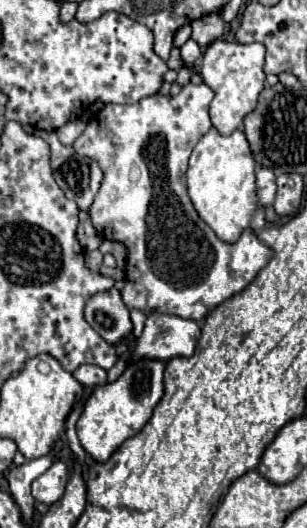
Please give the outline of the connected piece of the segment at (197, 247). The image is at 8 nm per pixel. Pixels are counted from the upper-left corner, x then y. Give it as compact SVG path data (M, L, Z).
M202 82L198 86L186 84L176 96L152 94L130 106L106 104L98 116L88 122L84 134L74 142L74 148L82 148L82 156L96 160L104 172L100 190L90 208L92 224L102 238L118 240L128 246L126 280L132 284L124 284L122 300L130 310L138 308L146 316L162 312L202 322L220 302L244 290L248 282L252 282L252 278L268 264L268 258L272 258L272 250L256 238L252 228L246 228L234 244L222 242L198 216L186 192L184 174L190 152L212 128L208 116L210 102L212 90L208 90L208 84Z

